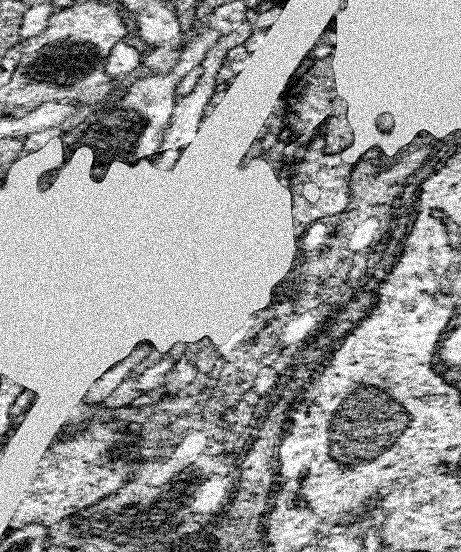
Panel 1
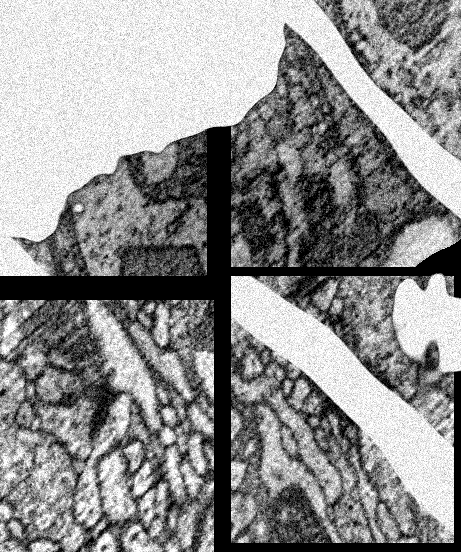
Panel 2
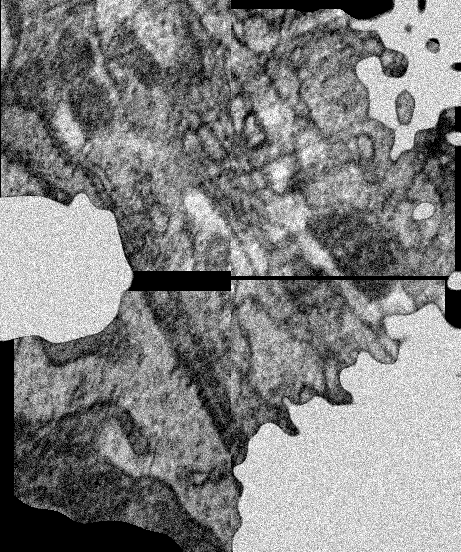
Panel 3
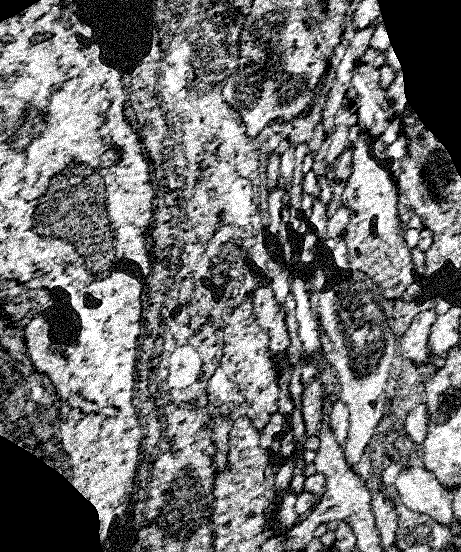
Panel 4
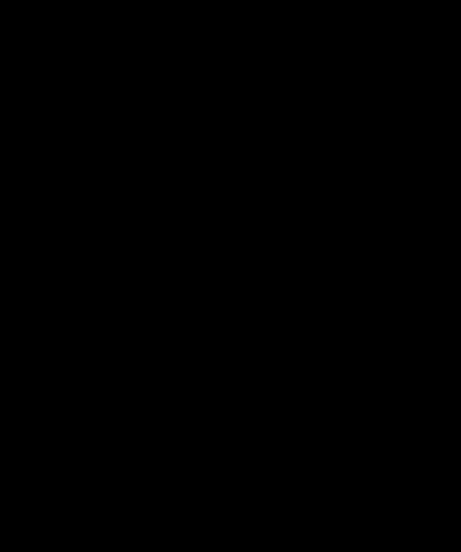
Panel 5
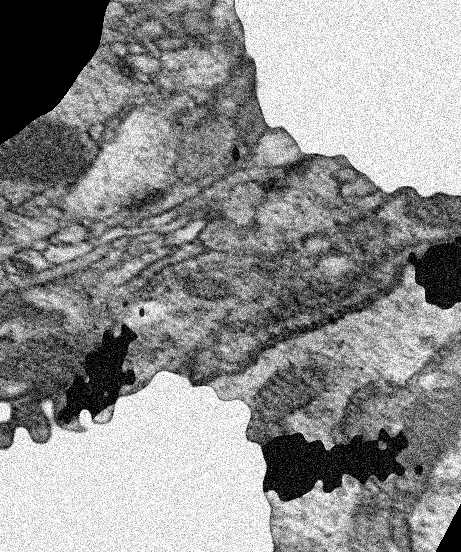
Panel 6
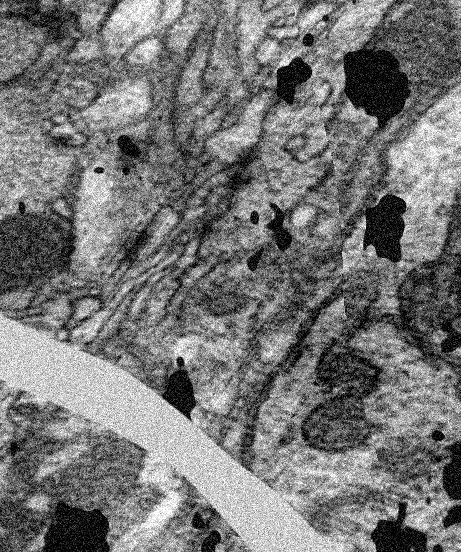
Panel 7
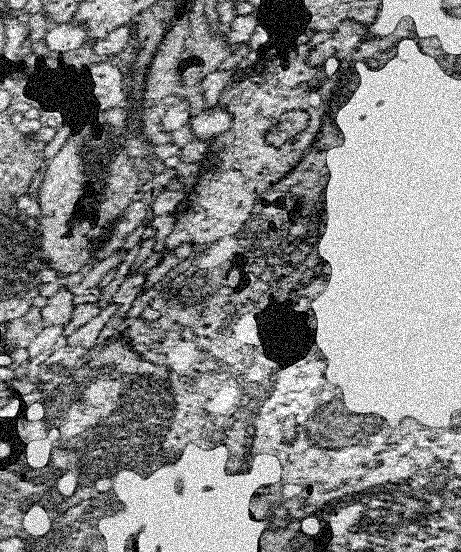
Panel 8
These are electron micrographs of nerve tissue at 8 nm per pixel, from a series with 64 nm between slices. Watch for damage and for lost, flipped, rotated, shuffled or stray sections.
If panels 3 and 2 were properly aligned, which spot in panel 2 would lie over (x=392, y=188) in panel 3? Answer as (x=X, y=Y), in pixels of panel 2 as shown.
(x=8, y=370)

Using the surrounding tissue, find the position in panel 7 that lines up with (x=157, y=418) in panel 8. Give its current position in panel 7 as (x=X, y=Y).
(x=129, y=456)

